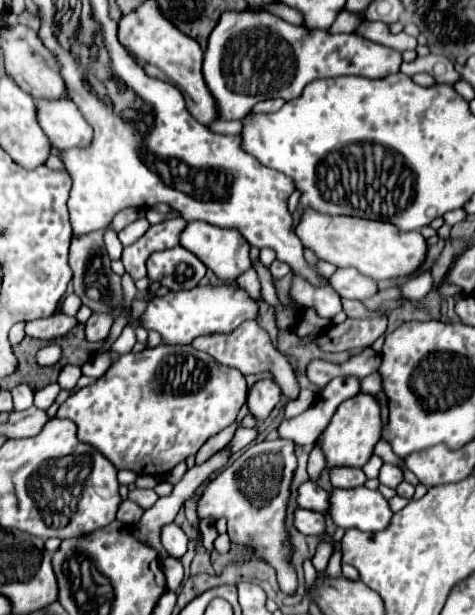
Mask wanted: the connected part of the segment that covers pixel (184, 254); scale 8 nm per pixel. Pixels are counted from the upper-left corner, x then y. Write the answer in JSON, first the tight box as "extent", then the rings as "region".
{"extent":[147,247,207,291],"region":[[[185,247],[157,251],[147,259],[147,277],[171,291],[189,291],[205,277],[207,267]]]}

